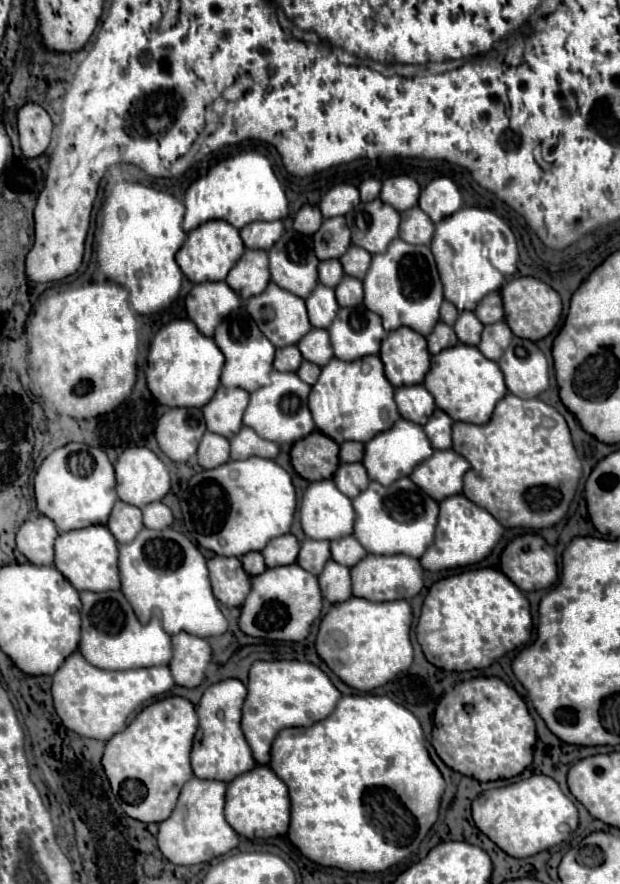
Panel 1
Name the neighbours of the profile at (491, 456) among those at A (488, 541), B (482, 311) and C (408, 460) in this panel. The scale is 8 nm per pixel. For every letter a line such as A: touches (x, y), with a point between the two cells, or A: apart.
A: touches (483, 509)
B: apart
C: apart

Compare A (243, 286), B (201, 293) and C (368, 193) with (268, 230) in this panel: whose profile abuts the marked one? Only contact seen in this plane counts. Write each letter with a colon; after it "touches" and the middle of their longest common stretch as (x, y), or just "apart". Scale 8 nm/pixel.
A: touches (256, 249)
B: apart
C: apart

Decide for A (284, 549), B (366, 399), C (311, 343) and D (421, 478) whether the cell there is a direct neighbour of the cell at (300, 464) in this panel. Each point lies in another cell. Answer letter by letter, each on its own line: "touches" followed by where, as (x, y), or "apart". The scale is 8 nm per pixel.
A: apart
B: touches (327, 435)
C: apart
D: apart

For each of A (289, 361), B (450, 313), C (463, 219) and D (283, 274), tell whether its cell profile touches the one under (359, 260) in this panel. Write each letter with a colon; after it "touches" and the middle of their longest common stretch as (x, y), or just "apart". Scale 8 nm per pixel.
A: apart
B: apart
C: apart
D: apart

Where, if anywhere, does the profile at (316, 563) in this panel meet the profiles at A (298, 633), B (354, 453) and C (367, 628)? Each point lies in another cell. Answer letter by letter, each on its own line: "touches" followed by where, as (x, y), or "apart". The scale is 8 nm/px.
A: touches (306, 569)
B: apart
C: apart

